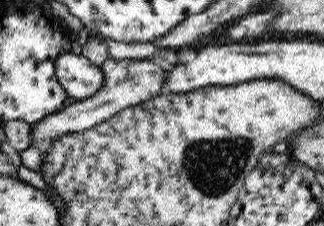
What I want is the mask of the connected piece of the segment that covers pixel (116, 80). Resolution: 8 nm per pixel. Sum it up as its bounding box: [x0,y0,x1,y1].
[31,53,167,144]

